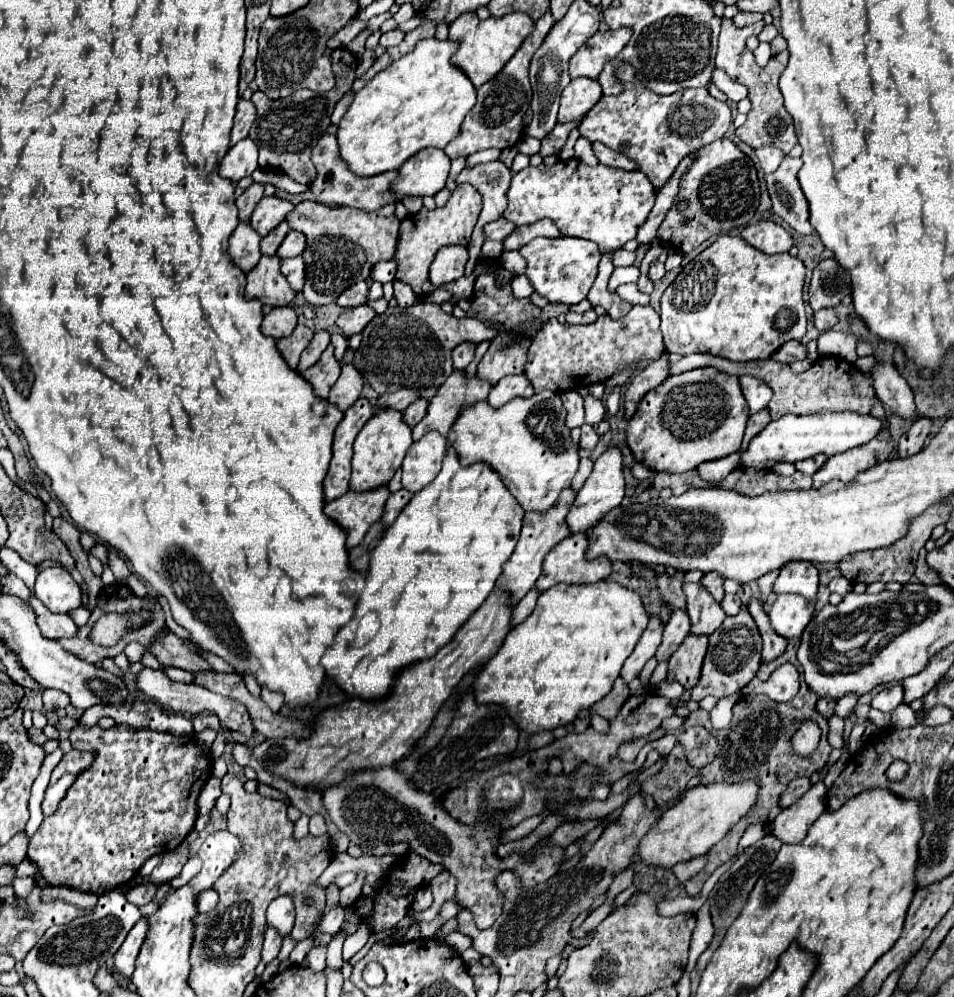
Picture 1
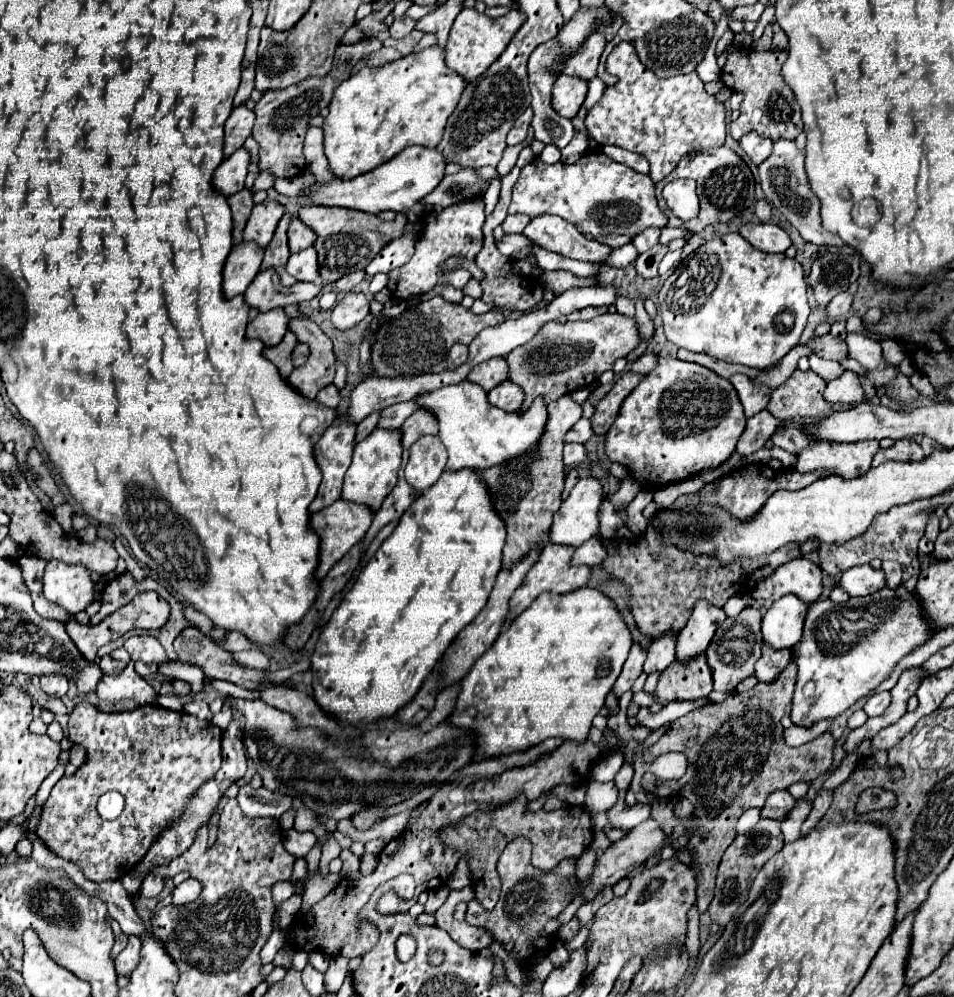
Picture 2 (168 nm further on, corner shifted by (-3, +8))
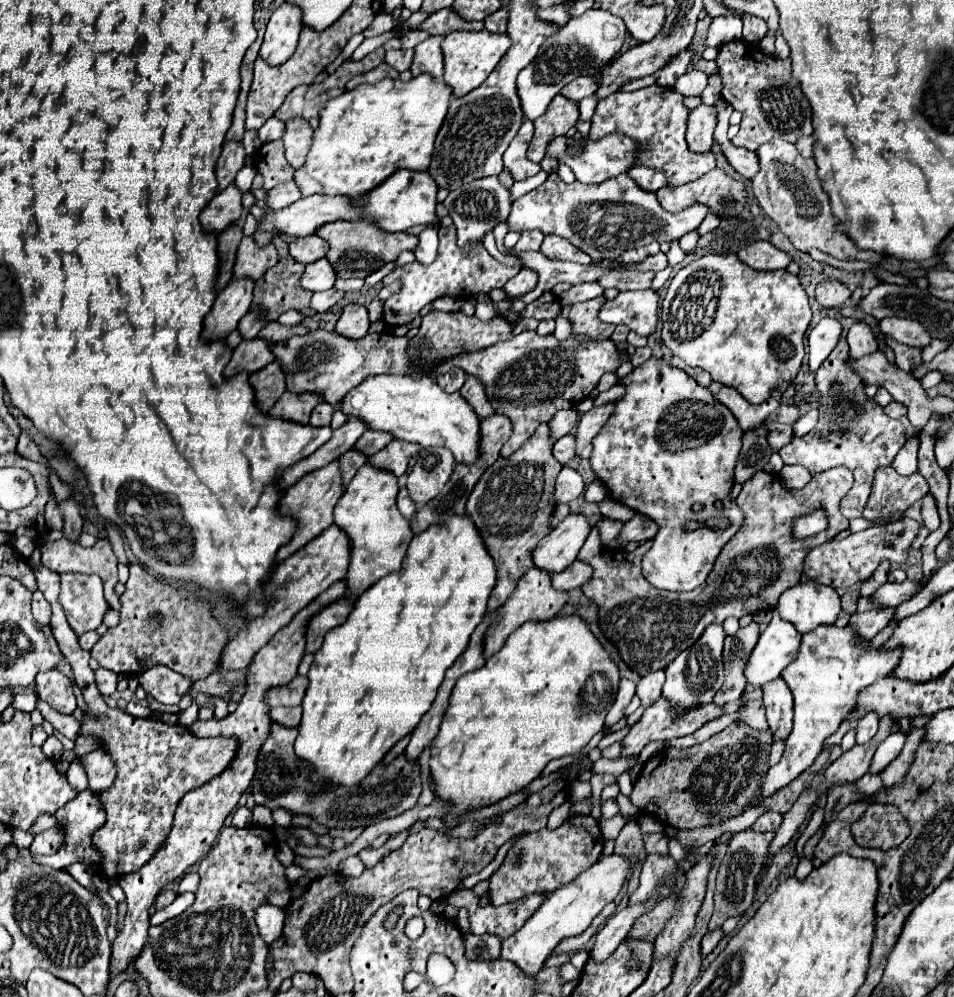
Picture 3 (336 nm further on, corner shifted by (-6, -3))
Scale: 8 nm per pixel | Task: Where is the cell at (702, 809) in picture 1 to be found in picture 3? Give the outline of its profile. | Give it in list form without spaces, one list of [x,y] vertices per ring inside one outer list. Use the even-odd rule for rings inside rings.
[[[620,854],[602,856],[600,862],[592,864],[584,874],[580,874],[580,878],[552,892],[546,898],[546,902],[534,912],[534,916],[514,936],[502,942],[502,952],[499,958],[514,962],[520,970],[524,970],[524,974],[538,976],[552,948],[562,938],[582,934],[590,926],[594,916],[618,896],[618,892],[622,890],[622,884],[626,882],[628,872],[630,872],[630,860],[626,856],[620,856]]]

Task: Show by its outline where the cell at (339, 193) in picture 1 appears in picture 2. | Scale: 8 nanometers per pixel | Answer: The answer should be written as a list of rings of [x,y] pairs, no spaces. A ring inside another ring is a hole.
[[[309,127],[305,141],[303,141],[303,153],[307,159],[307,167],[309,171],[315,175],[315,179],[333,179],[333,175],[329,175],[327,163],[325,163],[325,153],[323,153],[323,135],[321,135],[321,127]]]

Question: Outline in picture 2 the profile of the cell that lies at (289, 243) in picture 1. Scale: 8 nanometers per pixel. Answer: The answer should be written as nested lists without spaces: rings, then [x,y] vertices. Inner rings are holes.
[[[293,219],[291,225],[289,225],[289,249],[291,253],[297,253],[297,251],[303,251],[305,247],[311,247],[317,239],[315,231],[309,229],[301,219]]]

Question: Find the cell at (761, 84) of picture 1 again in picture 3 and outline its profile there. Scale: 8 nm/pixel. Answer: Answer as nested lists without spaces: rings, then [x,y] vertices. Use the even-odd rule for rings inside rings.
[[[736,40],[720,48],[716,62],[724,82],[722,100],[726,100],[734,110],[742,112],[740,132],[732,138],[734,146],[758,150],[772,138],[784,138],[786,142],[796,144],[800,136],[812,134],[810,104],[804,98],[800,86],[792,82],[788,58],[782,60],[776,56],[768,56],[756,44]]]

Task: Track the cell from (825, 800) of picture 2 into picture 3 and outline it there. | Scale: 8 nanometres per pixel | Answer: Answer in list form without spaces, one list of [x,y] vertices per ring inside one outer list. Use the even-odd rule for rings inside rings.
[[[865,774],[855,783],[856,787],[865,795],[875,794],[883,786],[879,774]]]

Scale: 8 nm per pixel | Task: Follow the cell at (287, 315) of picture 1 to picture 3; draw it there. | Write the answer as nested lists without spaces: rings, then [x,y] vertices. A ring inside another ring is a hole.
[[[252,338],[248,342],[240,342],[236,348],[234,348],[234,354],[232,354],[232,360],[230,364],[226,366],[224,374],[226,376],[234,376],[236,372],[240,370],[246,370],[246,372],[256,372],[256,370],[262,370],[264,366],[268,366],[276,356],[272,356],[272,344],[266,342],[264,338]]]

